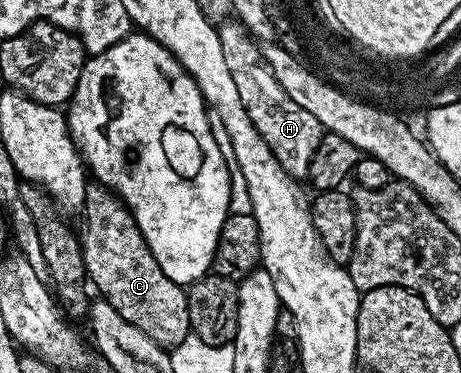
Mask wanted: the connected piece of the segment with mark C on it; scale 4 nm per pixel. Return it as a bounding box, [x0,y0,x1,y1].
[81,184,191,350]

